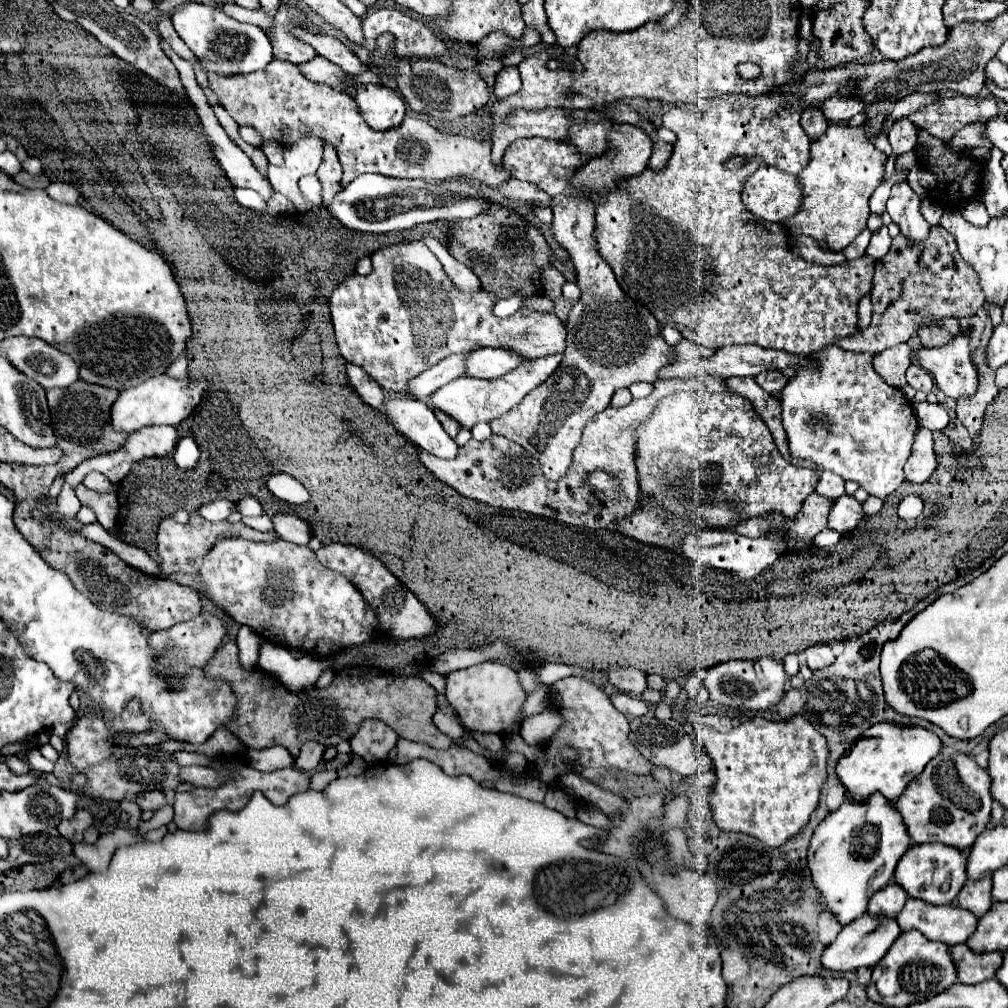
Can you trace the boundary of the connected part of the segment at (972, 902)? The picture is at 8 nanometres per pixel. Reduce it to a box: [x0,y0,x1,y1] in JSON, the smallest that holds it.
[955,878,993,916]

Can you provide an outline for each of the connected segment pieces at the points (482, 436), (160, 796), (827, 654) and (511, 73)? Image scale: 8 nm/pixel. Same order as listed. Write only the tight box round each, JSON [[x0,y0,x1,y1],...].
[[471,424,493,442],[137,790,165,810],[805,644,835,670],[495,68,521,100]]

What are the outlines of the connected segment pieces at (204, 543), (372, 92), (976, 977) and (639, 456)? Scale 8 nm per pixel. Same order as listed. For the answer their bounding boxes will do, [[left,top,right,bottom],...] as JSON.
[[157,512,275,576],[349,84,405,130],[951,944,1003,984],[615,392,819,548]]

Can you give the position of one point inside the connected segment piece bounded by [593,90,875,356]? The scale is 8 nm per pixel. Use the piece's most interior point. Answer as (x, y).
(688, 220)

